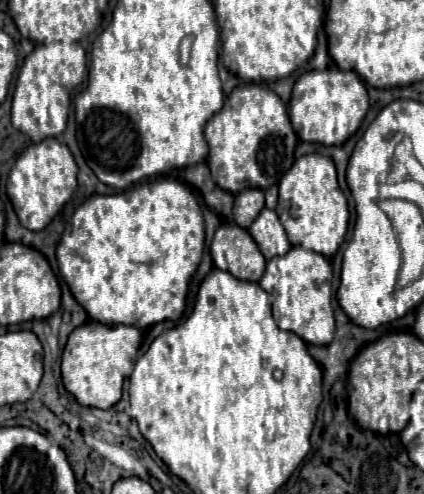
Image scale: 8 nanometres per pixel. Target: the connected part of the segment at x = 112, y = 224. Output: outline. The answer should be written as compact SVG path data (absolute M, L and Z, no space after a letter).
M176 178L146 180L122 194L90 196L68 222L56 256L60 272L88 316L102 324L132 324L138 328L162 320L178 320L186 308L188 282L204 250L204 218L189 186Z

